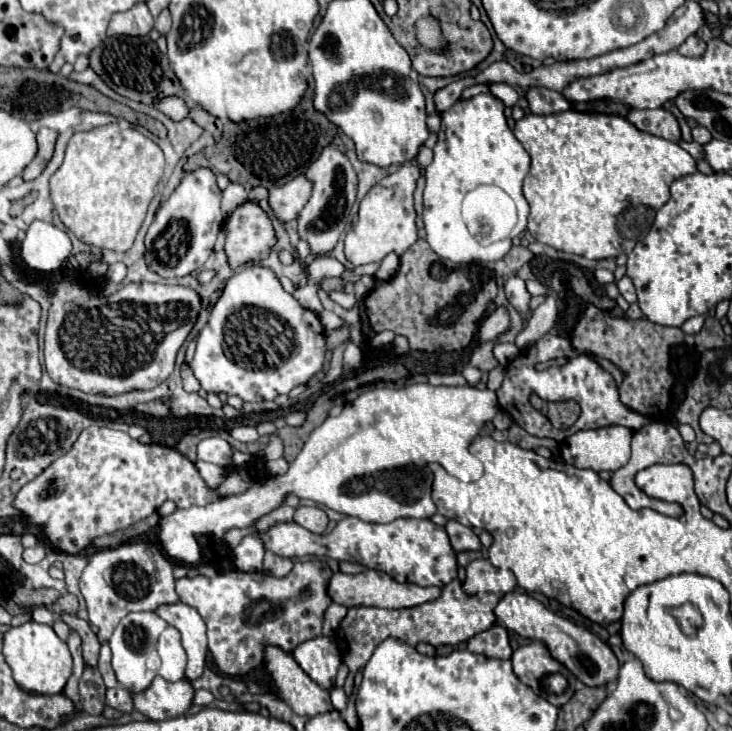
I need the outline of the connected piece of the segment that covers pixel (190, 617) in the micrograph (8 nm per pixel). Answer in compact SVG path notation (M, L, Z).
M171 603L171 605L159 605L155 613L165 619L169 625L179 629L183 637L183 649L187 651L187 679L197 679L203 673L205 667L205 655L207 655L207 635L205 635L205 621L199 617L199 613L185 605L185 603Z

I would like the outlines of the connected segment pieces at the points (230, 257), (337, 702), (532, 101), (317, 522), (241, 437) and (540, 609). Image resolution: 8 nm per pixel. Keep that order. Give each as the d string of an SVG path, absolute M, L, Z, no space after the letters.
M253 201L239 205L223 223L225 255L231 269L251 261L263 261L277 243L269 215Z
M335 687L333 691L330 692L330 701L335 709L345 709L345 705L347 705L347 695L345 695L344 689Z
M529 87L525 97L529 101L531 111L537 115L561 113L561 111L567 111L571 107L571 103L559 91L545 89L545 87Z
M297 507L293 521L305 529L309 529L311 533L325 533L327 529L327 513L319 507Z
M239 425L235 429L231 429L231 435L237 439L237 441L243 441L243 443L253 443L259 439L259 433L255 427L251 425Z
M517 591L505 593L503 599L495 607L495 615L499 623L503 623L507 629L513 629L521 637L527 637L531 641L543 641L549 647L551 655L557 661L561 661L581 683L589 687L605 687L609 681L617 679L619 661L615 653L597 635L593 635L585 627L579 627L547 611L537 599L529 597L527 593L517 593Z

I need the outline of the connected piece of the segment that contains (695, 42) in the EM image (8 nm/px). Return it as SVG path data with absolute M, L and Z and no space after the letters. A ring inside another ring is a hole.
M691 35L677 51L681 53L681 55L687 55L687 57L701 57L703 53L705 53L705 41L701 39L701 37L697 37L697 35Z

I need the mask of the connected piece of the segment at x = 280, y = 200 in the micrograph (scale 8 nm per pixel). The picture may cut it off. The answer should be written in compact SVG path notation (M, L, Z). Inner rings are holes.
M305 175L295 177L287 185L275 187L269 191L269 205L275 209L277 217L287 223L297 219L299 211L307 203L307 197L311 197L311 181L307 181Z

